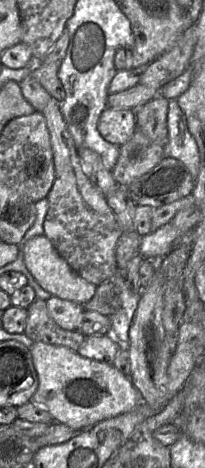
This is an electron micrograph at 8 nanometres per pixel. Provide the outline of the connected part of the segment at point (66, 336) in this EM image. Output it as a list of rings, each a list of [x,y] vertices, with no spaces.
[[[36,299],[27,309],[24,334],[34,342],[67,347],[73,351],[82,345],[85,335],[79,330],[68,331],[59,327],[50,317],[46,301]]]

